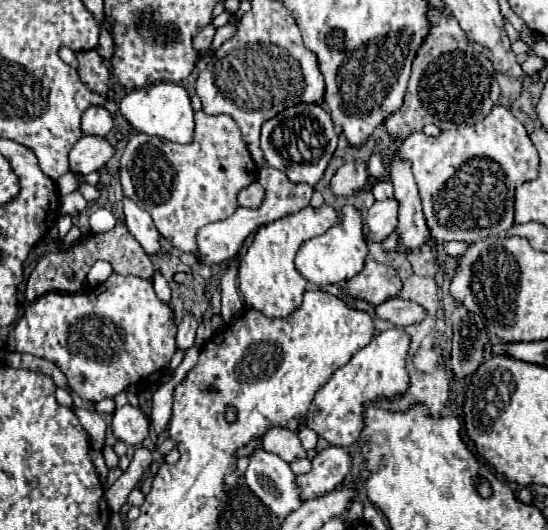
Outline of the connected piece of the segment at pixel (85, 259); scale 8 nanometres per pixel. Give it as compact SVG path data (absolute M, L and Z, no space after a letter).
M118 222L118 226L114 226L112 230L108 230L104 234L90 234L90 236L86 236L86 240L78 242L76 246L72 246L68 250L58 250L58 252L42 256L40 262L36 264L34 272L28 278L26 298L30 302L34 302L38 296L44 296L50 290L78 292L82 288L82 282L86 280L88 270L98 260L110 262L116 274L134 274L134 276L140 276L140 278L152 278L154 272L156 272L156 268L152 266L148 254L138 244L138 240L128 232L128 228L124 224L120 226L120 222Z

